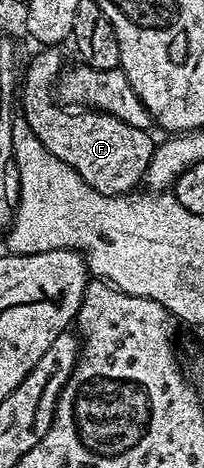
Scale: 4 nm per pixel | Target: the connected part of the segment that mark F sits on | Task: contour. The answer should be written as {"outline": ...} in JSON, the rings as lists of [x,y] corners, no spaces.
{"outline":[[[46,46],[38,51],[42,52],[36,53],[31,58],[27,68],[25,65],[24,75],[20,80],[20,115],[26,119],[26,124],[32,130],[32,134],[36,134],[36,138],[41,144],[49,152],[56,154],[56,158],[60,158],[60,162],[68,162],[68,166],[72,166],[72,170],[76,170],[76,174],[80,174],[80,178],[84,178],[84,182],[88,182],[88,186],[92,186],[92,190],[105,196],[133,193],[145,181],[146,171],[152,162],[156,140],[149,136],[151,133],[147,129],[128,126],[128,122],[107,112],[93,110],[65,112],[61,108],[63,105],[56,99],[55,91],[54,94],[52,92],[52,84],[57,83],[59,74],[63,71],[59,49],[54,46]]]}

